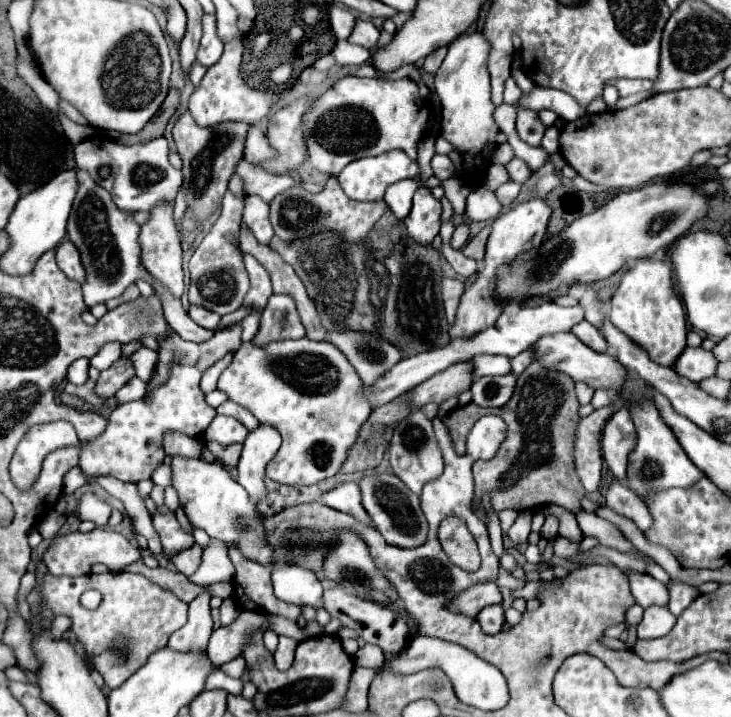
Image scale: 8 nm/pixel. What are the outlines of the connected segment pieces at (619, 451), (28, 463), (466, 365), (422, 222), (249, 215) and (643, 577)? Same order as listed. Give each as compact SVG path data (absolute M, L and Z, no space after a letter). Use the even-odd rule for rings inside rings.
M623 406L621 410L617 410L609 418L609 422L603 430L603 438L601 438L603 458L605 458L607 466L613 470L615 478L621 480L621 482L625 482L627 456L635 448L635 440L637 440L635 424L631 420L629 408Z
M69 422L31 426L11 460L9 470L15 486L21 490L31 488L41 472L43 458L61 446L77 446L77 434Z
M461 362L455 366L449 366L445 372L435 374L431 380L419 384L411 392L411 404L413 408L421 408L427 402L441 404L443 400L451 396L459 396L471 388L475 382L475 372L471 362Z
M419 188L413 198L413 208L405 218L407 232L413 240L433 240L441 228L441 202L433 198L429 188Z
M247 196L243 222L249 226L249 230L255 234L255 238L261 244L269 244L269 240L273 238L273 228L269 222L269 204L267 202L263 202L259 196Z
M625 570L625 574L629 578L631 594L635 596L637 604L641 604L643 608L647 608L651 604L659 604L659 606L669 604L669 590L665 584L661 584L655 578L651 578L649 574L641 574L641 572Z

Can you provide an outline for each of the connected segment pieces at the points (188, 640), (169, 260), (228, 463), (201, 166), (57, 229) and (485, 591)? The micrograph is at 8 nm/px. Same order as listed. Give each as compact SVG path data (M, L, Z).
M203 592L189 604L187 624L183 628L179 628L177 632L173 632L173 636L169 638L169 648L189 652L189 650L207 646L209 636L213 632L209 600L211 600L211 596L207 592Z
M159 204L155 210L151 210L151 220L141 226L141 262L143 266L153 274L153 278L159 278L161 284L165 284L169 290L173 290L175 296L183 294L183 268L181 268L181 244L177 238L177 230L173 224L173 208L171 204Z
M207 442L205 444L211 454L215 456L217 462L221 462L225 468L235 468L239 462L239 454L241 454L241 444L233 444L233 446L221 446L217 442Z
M185 110L175 126L173 126L173 140L183 160L183 186L185 186L185 202L191 208L195 222L203 222L209 218L221 204L221 198L227 190L227 182L235 172L235 166L243 158L243 142L249 124L241 122L223 122L215 128L201 128L195 124L188 110Z
M77 170L59 172L59 176L51 178L43 188L37 188L35 192L23 196L7 224L7 234L11 238L11 248L1 258L1 270L13 276L29 274L35 266L35 262L45 254L47 250L53 250L65 236L67 218L71 212L71 204L77 192Z
M495 582L473 584L471 588L459 592L459 596L451 598L447 608L451 612L459 612L459 614L467 614L467 616L475 618L481 612L481 608L485 608L489 604L501 604L501 592Z

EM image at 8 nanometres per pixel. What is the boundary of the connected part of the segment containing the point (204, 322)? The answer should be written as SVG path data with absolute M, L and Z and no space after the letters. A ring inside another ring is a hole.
M191 306L189 308L189 316L203 328L207 330L215 330L217 324L219 324L219 316L211 310L205 310L205 308L199 308L199 306Z

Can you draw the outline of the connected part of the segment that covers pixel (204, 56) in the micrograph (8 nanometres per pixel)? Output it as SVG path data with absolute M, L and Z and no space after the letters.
M215 14L203 16L203 38L197 54L197 62L203 66L213 66L223 54L223 42L217 36L217 18Z

